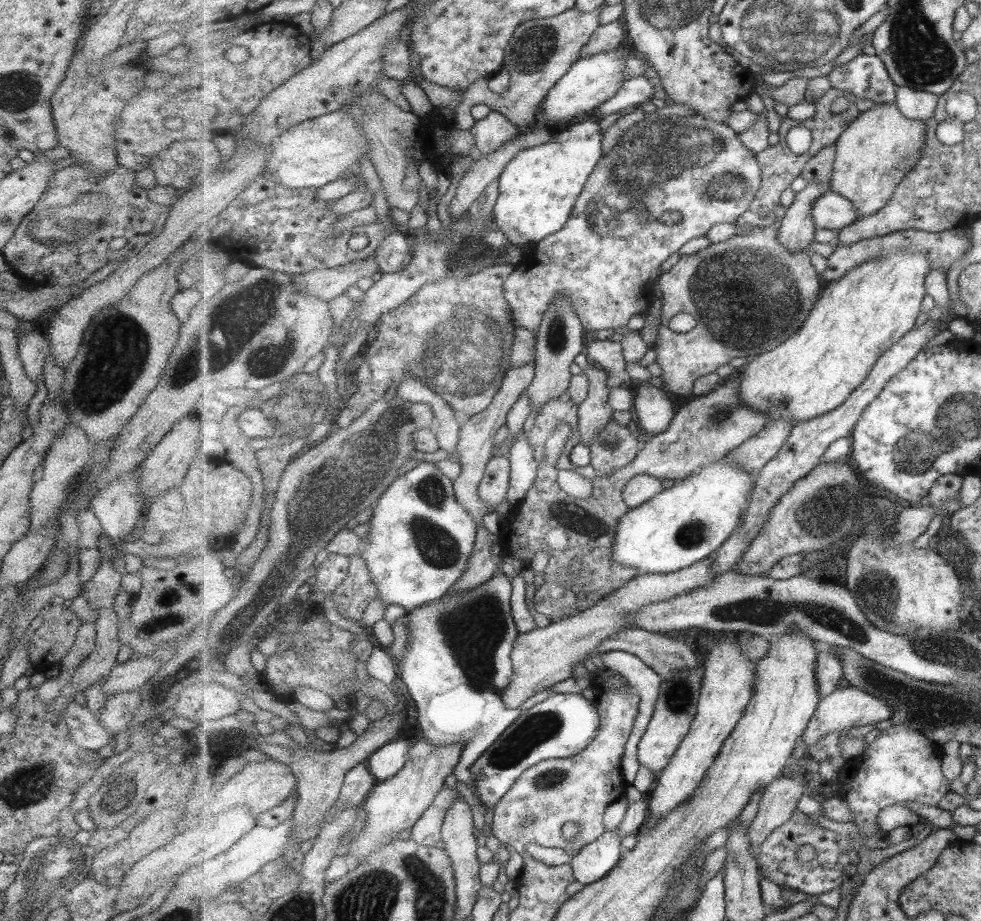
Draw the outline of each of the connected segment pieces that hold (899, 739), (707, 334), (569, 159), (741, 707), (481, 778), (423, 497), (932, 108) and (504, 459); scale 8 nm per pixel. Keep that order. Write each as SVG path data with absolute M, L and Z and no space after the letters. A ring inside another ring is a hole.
M891 725L869 744L861 756L853 757L845 762L845 768L839 774L839 782L843 784L840 788L841 796L851 805L851 810L855 813L855 823L864 833L885 833L878 822L879 813L888 806L904 805L907 802L916 802L925 806L935 806L941 802L941 798L949 792L949 782L943 776L941 770L941 747L937 748L928 738L917 733L914 729L909 729L907 725Z
M782 220L774 221L767 228L755 227L725 243L713 243L705 250L683 255L669 272L662 273L658 278L657 283L663 292L660 299L662 323L654 350L667 390L675 394L694 394L694 386L701 378L714 374L733 358L750 360L775 350L787 342L811 316L822 297L820 274L817 274L808 251L792 251L779 242L781 224ZM680 312L694 314L699 326L690 333L673 332L670 329L671 319Z
M596 118L571 125L551 144L523 150L499 178L499 196L494 206L494 223L517 247L535 246L562 230L575 205L604 158L604 133Z
M728 639L719 641L709 651L703 665L703 686L698 702L698 715L690 733L671 759L671 764L659 775L650 791L651 815L643 825L641 833L646 833L657 823L661 823L667 815L678 810L693 796L754 699L758 679L756 664L751 663L747 656L743 656L739 642Z
M581 693L551 695L547 700L536 704L530 710L523 711L520 718L475 762L472 769L474 788L477 788L478 798L482 801L483 806L493 808L493 812L495 812L501 799L511 790L511 787L525 771L544 760L577 756L597 738L601 728L602 721L598 706L593 701L587 700Z
M426 461L417 463L409 472L395 479L375 505L370 522L369 531L362 538L354 535L351 526L339 529L325 550L328 554L348 557L359 551L367 559L373 584L379 588L379 599L385 607L395 604L404 613L435 603L451 591L469 568L479 531L474 516L455 498L454 481L443 475L435 463Z
M899 86L896 104L903 116L907 116L911 120L928 122L930 119L934 119L939 96L929 92L919 92L909 86Z
M509 454L492 457L479 487L481 500L490 506L497 506L506 499L510 487L511 469Z

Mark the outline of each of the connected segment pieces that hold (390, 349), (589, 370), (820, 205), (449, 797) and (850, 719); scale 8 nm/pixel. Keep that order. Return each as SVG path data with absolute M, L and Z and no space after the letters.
M506 262L465 278L443 278L438 282L431 282L403 306L383 314L377 330L378 335L365 354L365 361L372 371L371 381L357 386L357 391L347 401L347 406L337 414L335 422L338 426L351 426L371 405L381 401L383 394L387 394L391 386L403 383L408 374L419 378L423 385L435 391L463 417L472 417L487 410L497 392L501 390L506 374L513 367L510 358L517 326L513 321L513 308L507 302L503 288L513 270L515 266Z
M589 360L589 365L584 372L589 377L588 398L579 407L580 436L576 441L589 446L598 434L612 419L614 408L610 405L610 389L608 388L608 373L597 362Z
M831 190L815 203L814 217L817 229L838 233L855 224L860 219L860 212L852 200Z
M445 785L423 816L409 829L410 838L427 846L435 846L440 842L448 809L456 803L456 797L455 788L447 788Z
M842 685L833 694L822 697L818 704L818 711L814 719L811 720L810 728L807 728L803 736L804 742L808 746L815 746L821 738L833 732L846 732L851 728L859 726L876 725L878 722L893 718L890 704L886 703L882 697L867 694L861 688L850 685Z

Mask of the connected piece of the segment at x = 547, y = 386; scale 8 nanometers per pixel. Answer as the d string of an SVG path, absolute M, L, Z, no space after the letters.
M557 295L547 309L542 325L536 332L538 343L536 344L536 375L527 393L534 406L541 406L552 398L557 398L568 393L572 378L571 364L575 358L587 350L588 333L583 326L579 314L575 310L574 304L569 297Z

